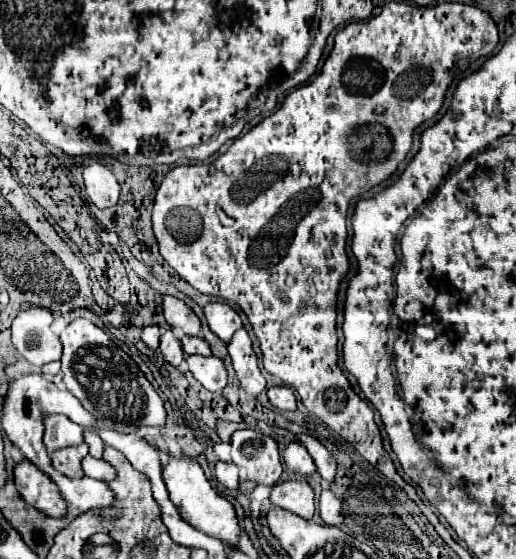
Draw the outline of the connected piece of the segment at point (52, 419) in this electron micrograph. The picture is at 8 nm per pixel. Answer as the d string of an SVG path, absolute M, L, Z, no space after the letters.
M49 414L45 416L45 436L43 442L49 452L65 446L83 444L83 428L73 424L67 416Z

